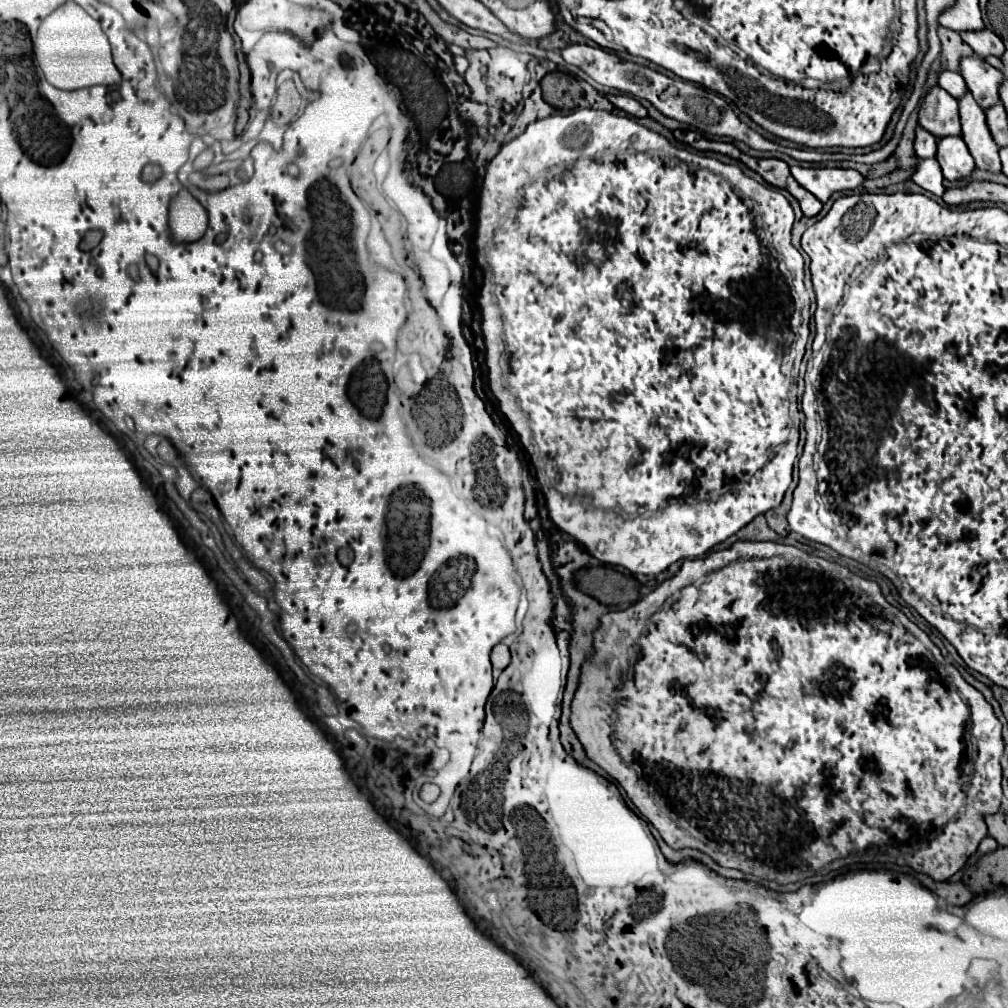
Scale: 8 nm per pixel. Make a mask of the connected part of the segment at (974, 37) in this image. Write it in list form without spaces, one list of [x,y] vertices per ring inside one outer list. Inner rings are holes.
[[[980,29],[980,31],[962,31],[962,39],[974,49],[978,57],[986,55],[1000,55],[1004,53],[1004,45],[998,35],[994,35],[990,29]]]

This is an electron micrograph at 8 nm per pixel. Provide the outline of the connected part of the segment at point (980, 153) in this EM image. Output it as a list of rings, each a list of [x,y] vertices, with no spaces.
[[[970,95],[956,97],[956,101],[958,101],[962,139],[970,155],[974,157],[976,167],[986,171],[1002,171],[998,145],[992,141],[992,135],[988,133],[988,125],[984,121],[984,109],[980,109],[980,105],[976,105],[976,101]]]

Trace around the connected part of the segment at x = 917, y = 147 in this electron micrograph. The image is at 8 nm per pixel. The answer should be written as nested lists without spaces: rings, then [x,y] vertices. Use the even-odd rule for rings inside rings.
[[[916,129],[916,139],[914,139],[914,153],[922,159],[934,157],[936,155],[936,137],[928,133],[926,129]]]

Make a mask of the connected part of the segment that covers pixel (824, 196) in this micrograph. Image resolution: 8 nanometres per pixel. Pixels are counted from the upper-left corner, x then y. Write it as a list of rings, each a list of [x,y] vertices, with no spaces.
[[[792,167],[790,171],[792,177],[822,203],[826,203],[834,191],[858,189],[864,181],[864,177],[858,171],[840,167]]]

